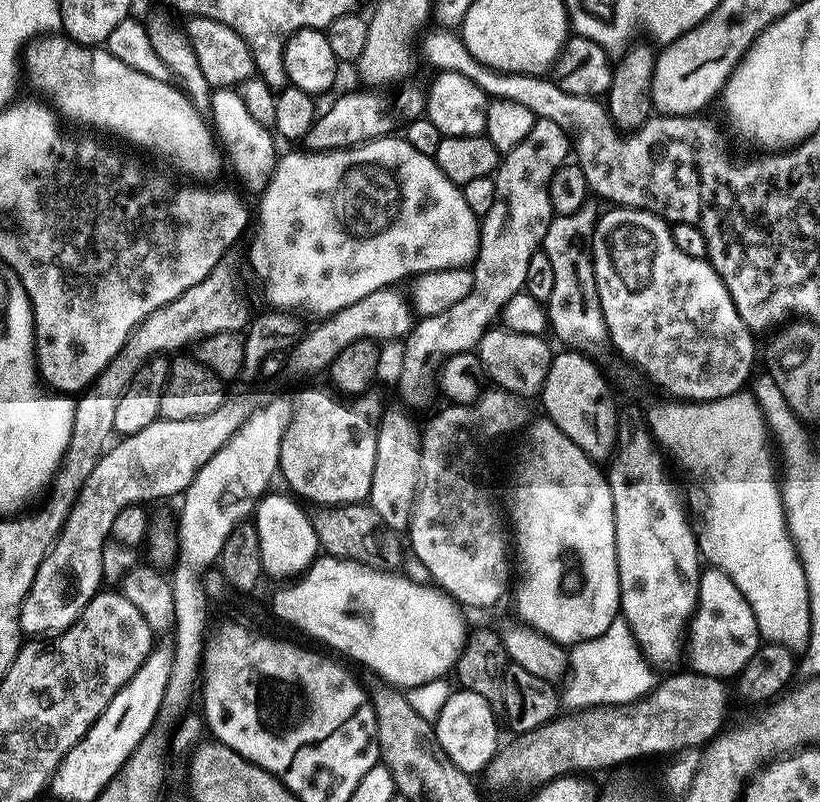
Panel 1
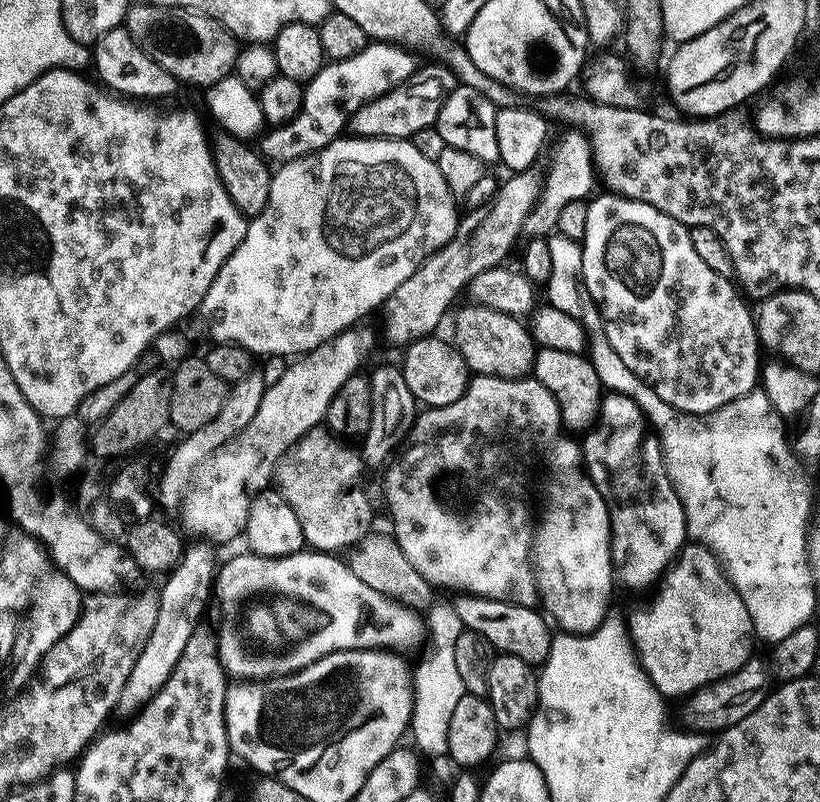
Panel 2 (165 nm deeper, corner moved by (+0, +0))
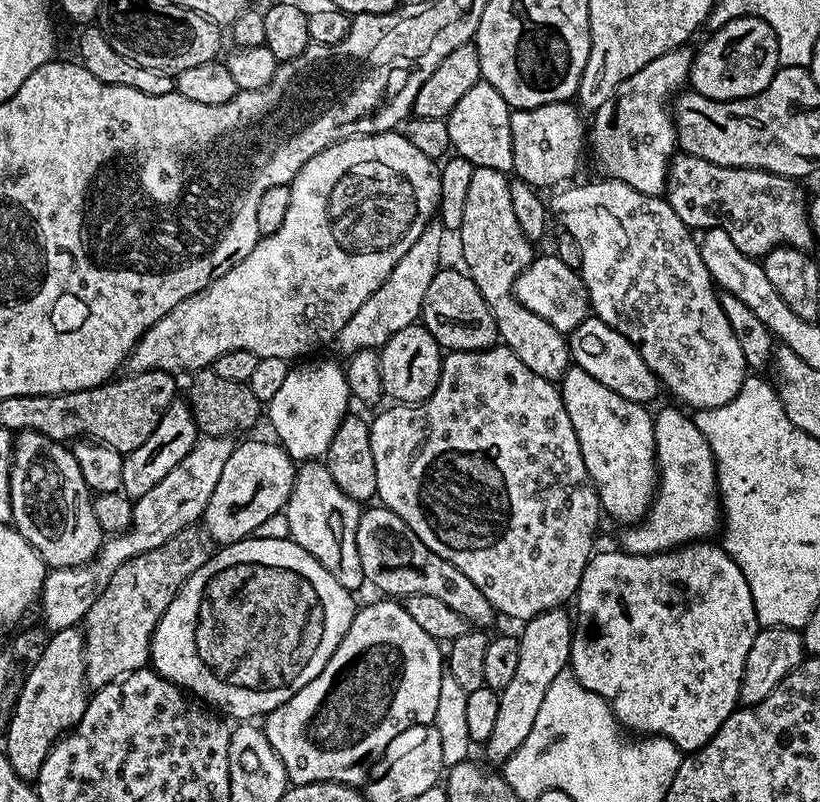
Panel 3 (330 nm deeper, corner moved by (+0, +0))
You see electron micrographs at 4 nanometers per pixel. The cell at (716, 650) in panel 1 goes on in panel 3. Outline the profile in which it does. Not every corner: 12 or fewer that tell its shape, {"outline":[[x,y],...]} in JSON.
{"outline":[[716,542],[597,551],[570,671],[697,752],[758,621]]}

